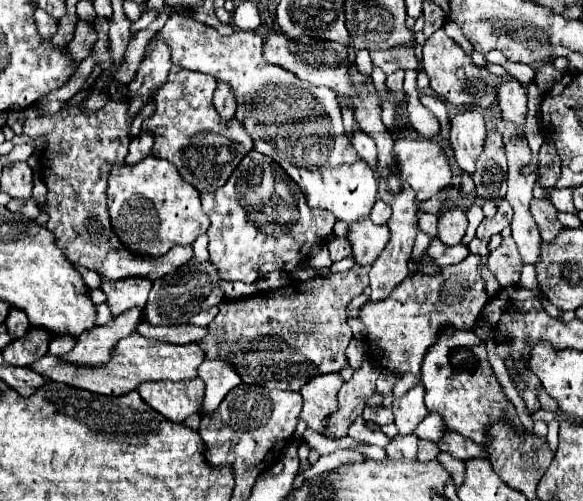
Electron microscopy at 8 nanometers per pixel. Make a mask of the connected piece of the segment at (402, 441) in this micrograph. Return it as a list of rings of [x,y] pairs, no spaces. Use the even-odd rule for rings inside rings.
[[[415,434],[395,436],[391,444],[385,448],[385,452],[391,460],[417,460],[417,446],[419,438]]]

